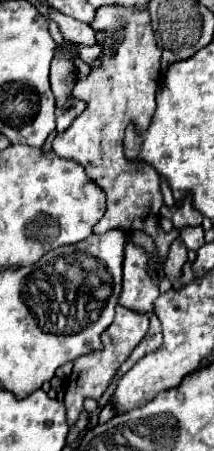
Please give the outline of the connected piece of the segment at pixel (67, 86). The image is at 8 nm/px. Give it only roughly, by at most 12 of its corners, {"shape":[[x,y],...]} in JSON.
{"shape":[[65,40],[51,62],[59,110],[71,106],[77,84],[77,44]]}

